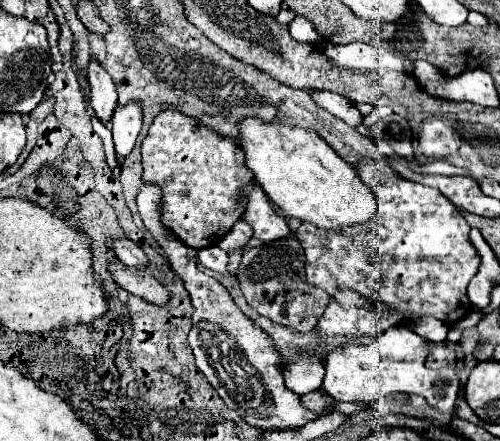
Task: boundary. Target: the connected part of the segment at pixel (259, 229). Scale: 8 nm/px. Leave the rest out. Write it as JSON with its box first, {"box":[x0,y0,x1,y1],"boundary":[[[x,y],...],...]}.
{"box":[243,183,291,243],"boundary":[[[257,183],[247,185],[245,195],[249,203],[245,207],[243,221],[247,221],[253,227],[253,237],[257,237],[263,243],[271,243],[281,237],[291,237],[287,219],[275,213],[271,201],[267,199],[267,195]]]}

